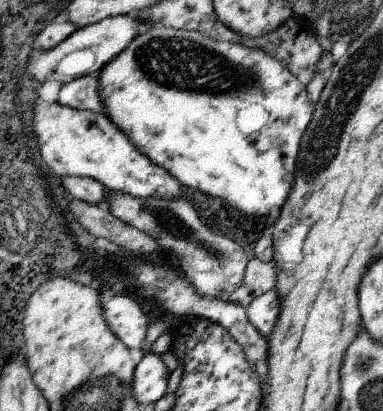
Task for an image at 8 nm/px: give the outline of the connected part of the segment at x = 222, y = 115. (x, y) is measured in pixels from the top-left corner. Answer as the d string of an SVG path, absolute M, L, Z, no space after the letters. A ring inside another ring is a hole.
M158 23L150 25L144 29L144 33L136 35L114 59L110 59L98 73L98 97L106 109L108 121L122 131L128 141L132 141L140 153L144 153L152 163L158 167L166 169L182 187L196 189L202 195L212 195L224 199L230 209L236 209L244 215L254 215L254 217L268 217L270 209L280 207L284 195L288 197L286 191L292 191L292 183L296 177L296 157L300 157L300 135L304 135L304 121L310 119L312 105L306 97L306 85L302 85L286 67L282 61L276 57L264 53L262 49L254 47L244 47L242 43L232 43L232 41L216 41L212 37L206 37L198 31L180 31L180 29L168 29L160 27Z

